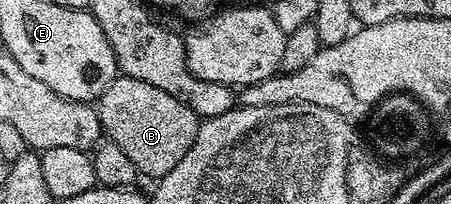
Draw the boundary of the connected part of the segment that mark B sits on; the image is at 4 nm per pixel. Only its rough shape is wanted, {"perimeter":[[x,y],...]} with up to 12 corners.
{"perimeter":[[141,79],[97,98],[106,140],[144,178],[173,171],[200,117]]}

